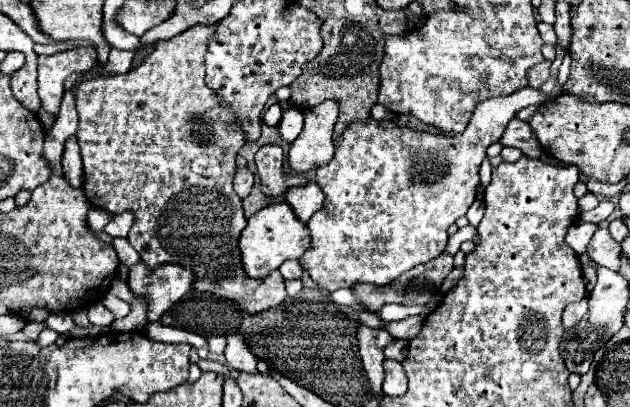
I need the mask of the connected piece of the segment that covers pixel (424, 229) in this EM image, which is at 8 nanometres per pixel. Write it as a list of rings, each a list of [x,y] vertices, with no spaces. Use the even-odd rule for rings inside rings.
[[[532,86],[516,90],[504,98],[488,98],[480,102],[468,128],[460,134],[432,134],[402,128],[392,120],[354,120],[334,142],[334,158],[316,170],[316,184],[324,192],[324,206],[310,220],[312,248],[298,260],[300,268],[328,292],[350,288],[358,282],[386,286],[402,272],[440,256],[448,242],[448,228],[468,212],[476,200],[476,186],[480,182],[480,164],[486,158],[486,148],[500,140],[506,124],[514,114],[530,104],[540,102],[540,92]],[[422,166],[446,166],[440,174],[422,172]]]

